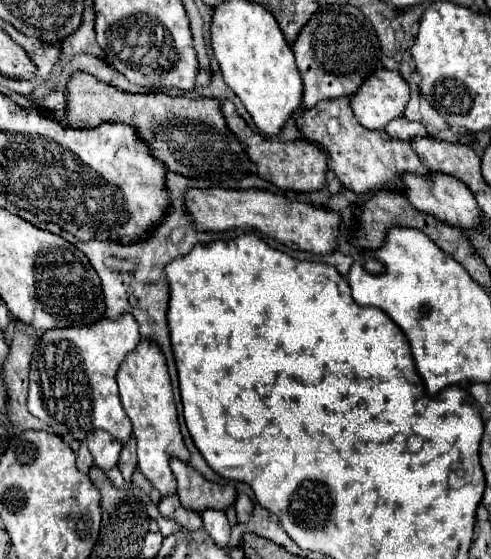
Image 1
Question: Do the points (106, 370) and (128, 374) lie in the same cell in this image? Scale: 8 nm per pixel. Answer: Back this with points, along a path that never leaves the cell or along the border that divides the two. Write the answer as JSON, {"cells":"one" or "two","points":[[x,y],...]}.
{"cells":"two","points":[[133,435],[130,419],[124,412],[120,400],[116,374],[126,356],[139,347],[141,337]]}

